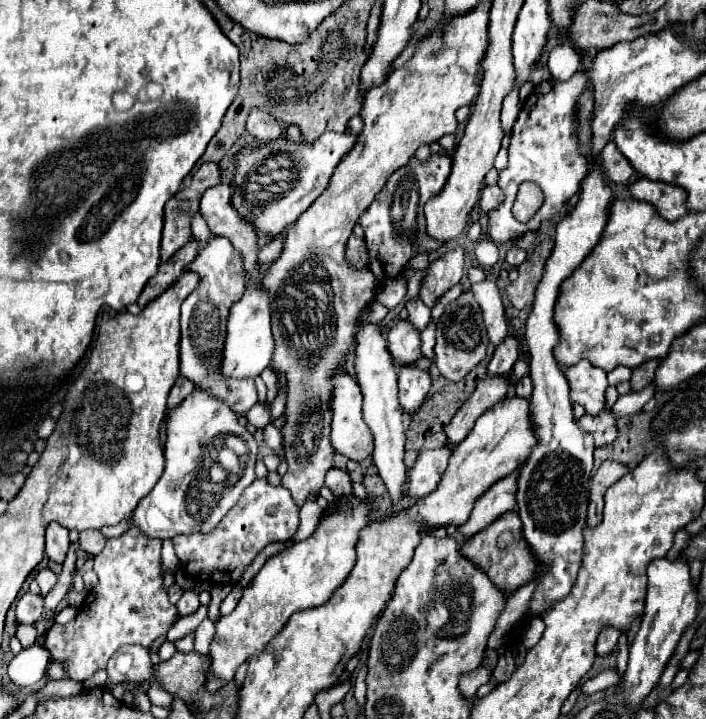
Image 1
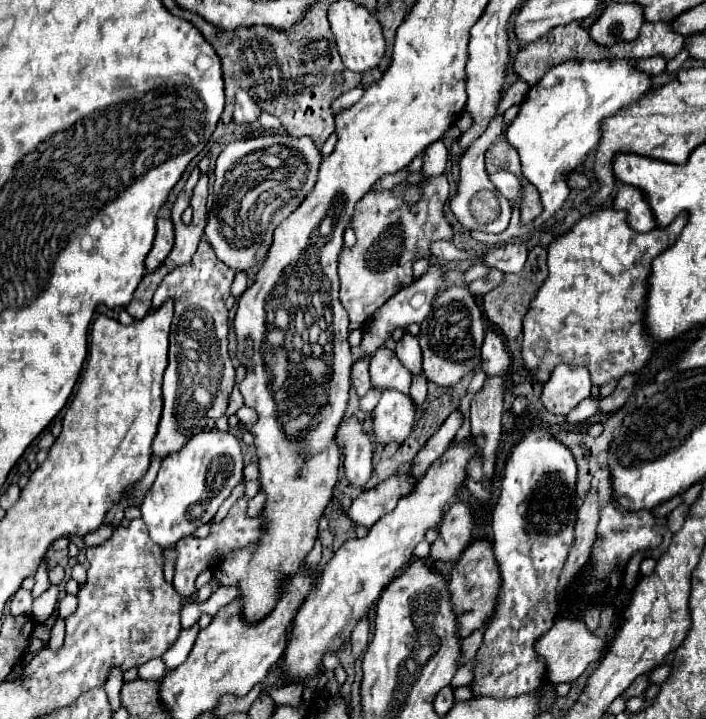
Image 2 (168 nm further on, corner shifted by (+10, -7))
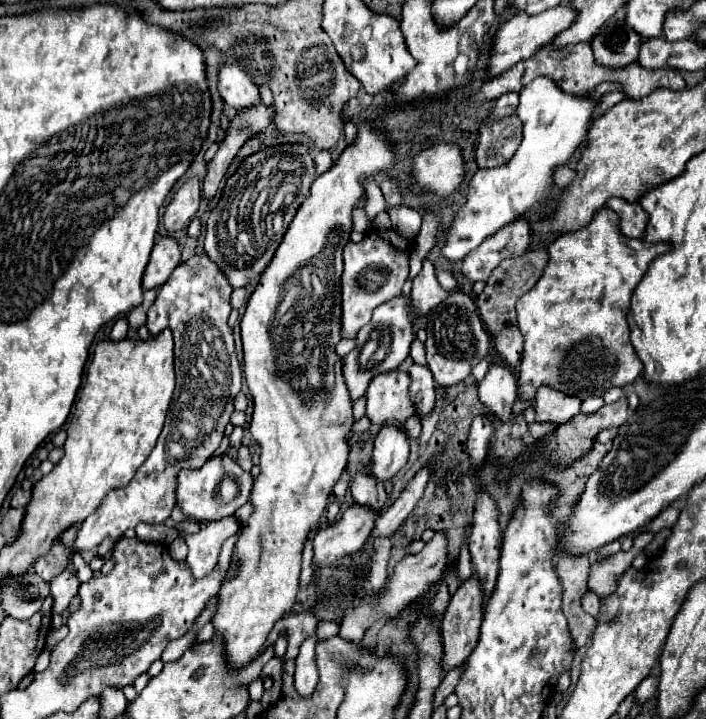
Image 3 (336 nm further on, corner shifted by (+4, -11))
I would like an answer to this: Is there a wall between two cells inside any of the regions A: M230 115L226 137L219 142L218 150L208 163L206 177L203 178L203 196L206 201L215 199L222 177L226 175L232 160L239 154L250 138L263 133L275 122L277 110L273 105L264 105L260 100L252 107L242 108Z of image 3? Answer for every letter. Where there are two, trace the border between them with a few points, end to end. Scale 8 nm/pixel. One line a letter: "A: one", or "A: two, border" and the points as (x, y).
A: one

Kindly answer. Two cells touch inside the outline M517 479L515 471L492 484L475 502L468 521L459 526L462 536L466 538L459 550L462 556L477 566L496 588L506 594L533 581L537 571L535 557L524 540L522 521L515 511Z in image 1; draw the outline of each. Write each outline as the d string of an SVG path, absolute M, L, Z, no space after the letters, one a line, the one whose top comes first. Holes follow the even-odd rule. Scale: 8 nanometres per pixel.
M517 471L492 484L488 491L479 496L470 517L465 524L459 526L462 536L468 540L487 528L499 516L508 511L515 511L517 492Z
M508 511L499 516L487 528L483 528L478 534L466 540L459 551L464 558L482 571L496 588L500 588L506 594L511 594L535 579L537 563L524 540L522 521L517 511Z

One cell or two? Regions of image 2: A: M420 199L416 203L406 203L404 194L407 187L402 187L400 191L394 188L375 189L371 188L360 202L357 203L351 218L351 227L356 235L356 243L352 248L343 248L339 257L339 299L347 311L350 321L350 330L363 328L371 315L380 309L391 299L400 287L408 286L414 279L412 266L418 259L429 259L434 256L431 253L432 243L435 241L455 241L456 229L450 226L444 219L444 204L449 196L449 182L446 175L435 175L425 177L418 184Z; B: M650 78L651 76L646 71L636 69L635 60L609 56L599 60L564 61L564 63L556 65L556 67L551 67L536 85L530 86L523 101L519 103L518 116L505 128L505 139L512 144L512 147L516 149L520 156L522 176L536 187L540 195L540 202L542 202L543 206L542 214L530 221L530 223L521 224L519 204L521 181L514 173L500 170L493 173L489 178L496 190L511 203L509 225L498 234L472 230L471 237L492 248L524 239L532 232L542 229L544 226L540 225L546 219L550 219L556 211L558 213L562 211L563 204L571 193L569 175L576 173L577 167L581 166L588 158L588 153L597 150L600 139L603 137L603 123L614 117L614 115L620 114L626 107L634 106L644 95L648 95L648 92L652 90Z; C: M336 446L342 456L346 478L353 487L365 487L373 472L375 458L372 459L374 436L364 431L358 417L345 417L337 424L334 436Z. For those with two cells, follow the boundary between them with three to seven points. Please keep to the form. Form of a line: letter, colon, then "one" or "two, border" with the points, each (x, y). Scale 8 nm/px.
A: one
B: one
C: one

